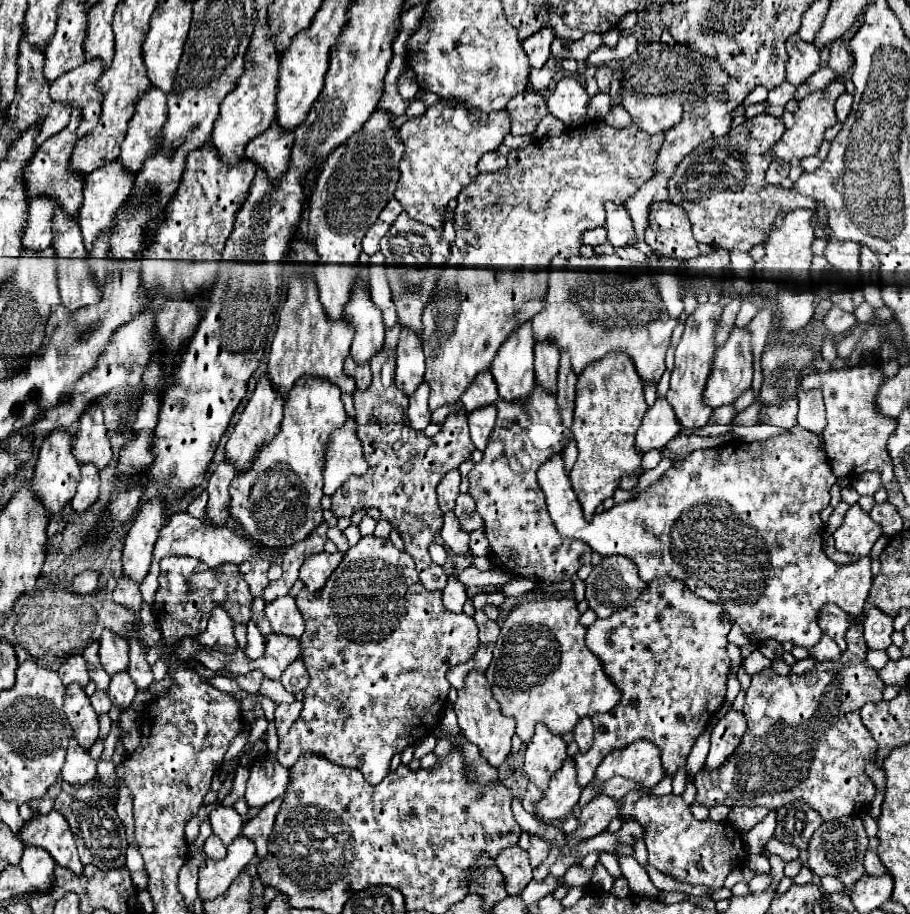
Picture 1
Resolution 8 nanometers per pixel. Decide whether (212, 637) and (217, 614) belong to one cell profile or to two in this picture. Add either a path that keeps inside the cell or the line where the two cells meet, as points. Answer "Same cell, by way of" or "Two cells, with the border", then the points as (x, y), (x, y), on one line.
Same cell, by way of (219, 629)

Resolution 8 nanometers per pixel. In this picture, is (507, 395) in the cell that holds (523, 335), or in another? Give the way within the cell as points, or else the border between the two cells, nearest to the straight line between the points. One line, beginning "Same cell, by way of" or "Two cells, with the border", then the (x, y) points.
Same cell, by way of (512, 373), (507, 394)

